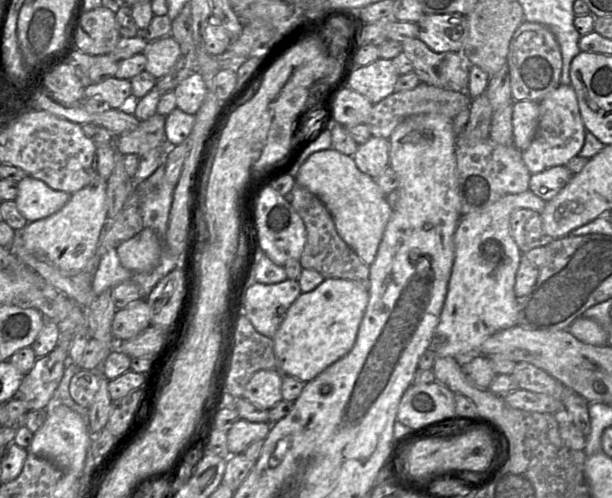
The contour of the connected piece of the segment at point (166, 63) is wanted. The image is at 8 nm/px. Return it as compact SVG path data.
M171 35L148 41L143 54L147 58L145 71L157 80L166 76L182 55L179 43Z

